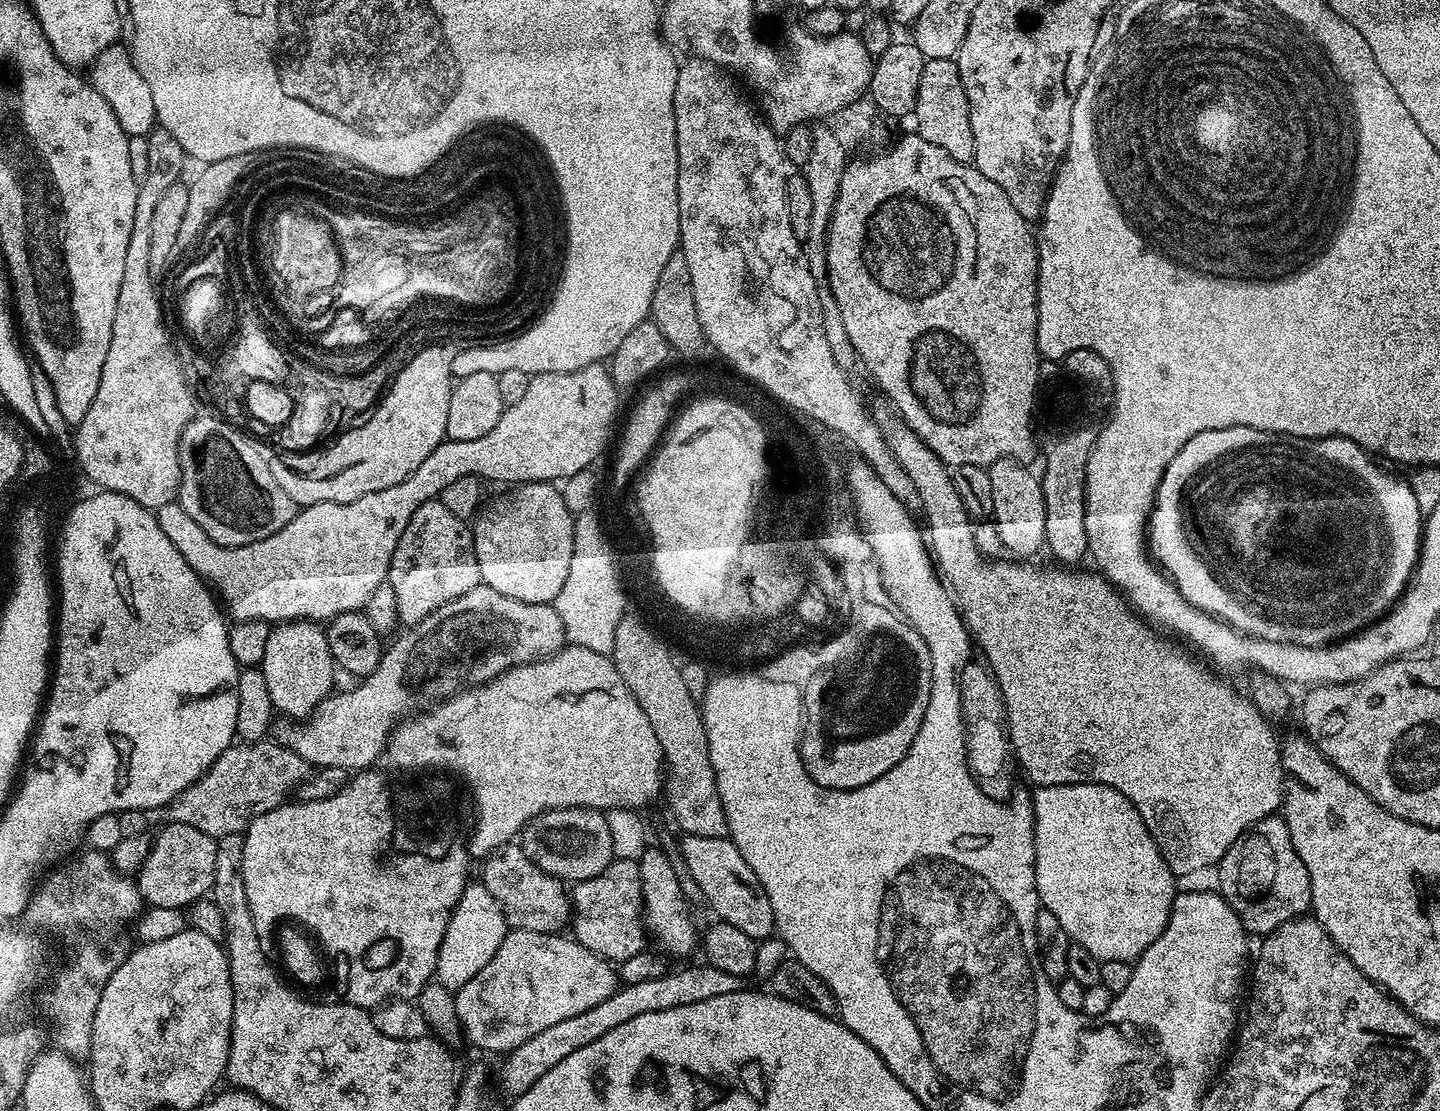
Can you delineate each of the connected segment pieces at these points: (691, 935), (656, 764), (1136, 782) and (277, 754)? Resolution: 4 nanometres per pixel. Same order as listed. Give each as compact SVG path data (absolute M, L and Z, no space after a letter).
M648 846L645 847L638 863L642 898L644 899L644 923L651 939L652 936L656 939L657 946L655 947L665 957L688 956L695 948L697 951L698 925L693 919L689 904L684 899L681 887L678 886L677 875L670 866L670 859L659 846Z
M569 643L553 656L547 656L545 660L535 660L532 664L511 668L510 671L503 672L488 684L477 684L474 688L466 688L463 692L448 697L439 705L438 711L440 711L440 716L420 714L397 724L396 729L388 738L386 756L400 768L445 768L448 772L457 772L468 783L468 788L472 791L473 798L476 799L476 829L470 832L470 839L467 841L468 851L473 857L487 858L494 850L513 843L533 818L540 816L543 812L552 812L555 808L644 810L647 804L654 803L659 796L661 799L662 789L666 784L666 765L662 746L658 742L658 734L654 734L654 726L650 726L650 718L646 718L634 694L630 694L626 682L622 682L622 674L618 674L611 659L594 650L586 650L582 646Z
M887 407L884 408L878 409L877 412L875 410L874 419L880 425L886 446L892 451L894 458L901 464L903 470L906 470L906 474L910 476L915 489L918 490L922 516L928 523L926 540L930 545L930 555L959 607L960 614L964 618L964 625L968 628L968 635L972 637L975 647L979 651L980 648L984 651L983 659L991 668L996 685L1000 687L1000 693L1004 699L1008 743L1012 745L1012 755L1019 771L1023 775L1025 772L1033 780L1033 785L1041 788L1059 784L1105 784L1118 790L1126 798L1130 798L1130 802L1138 810L1146 830L1154 838L1166 866L1170 866L1172 875L1177 878L1192 876L1195 872L1210 867L1211 864L1212 867L1219 865L1226 850L1230 850L1230 846L1234 846L1234 842L1249 826L1257 824L1262 818L1273 815L1283 805L1285 770L1280 757L1281 741L1276 740L1276 732L1272 729L1275 727L1256 709L1256 705L1247 695L1239 696L1226 681L1219 680L1219 678L1224 678L1217 675L1203 659L1195 660L1190 654L1192 652L1183 643L1172 638L1164 641L1162 637L1156 636L1155 630L1157 631L1157 629L1151 623L1141 619L1130 607L1127 599L1118 591L1116 585L1109 582L1108 577L1100 575L1099 571L1076 572L1080 570L1053 566L1054 568L1049 572L1039 572L1032 562L1025 562L1020 558L1000 558L993 562L980 552L976 545L973 517L964 508L962 498L952 481L953 473L948 465L943 464L937 458L934 450L920 440L918 434L914 434L914 430L910 430L899 415L893 414Z
M279 742L233 743L182 794L178 794L166 809L173 824L194 826L202 834L219 838L226 834L243 834L250 822L289 799L310 776L310 765L294 750Z

